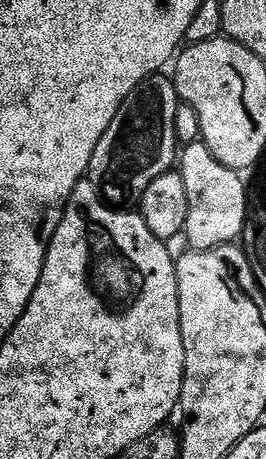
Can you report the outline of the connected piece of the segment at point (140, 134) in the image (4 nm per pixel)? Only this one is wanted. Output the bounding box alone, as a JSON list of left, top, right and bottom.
[88,74,179,206]

